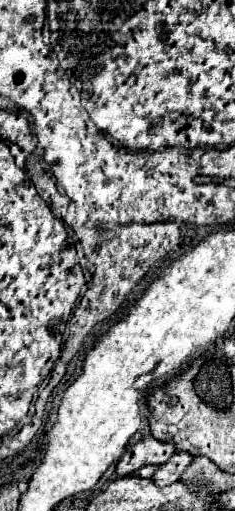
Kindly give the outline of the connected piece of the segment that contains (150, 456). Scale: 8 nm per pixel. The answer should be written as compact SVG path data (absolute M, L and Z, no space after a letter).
M153 436L137 442L135 446L127 448L125 454L119 458L119 464L117 464L117 472L119 474L129 474L145 464L163 464L169 460L169 456L175 454L175 448L171 444L171 440L157 440Z

